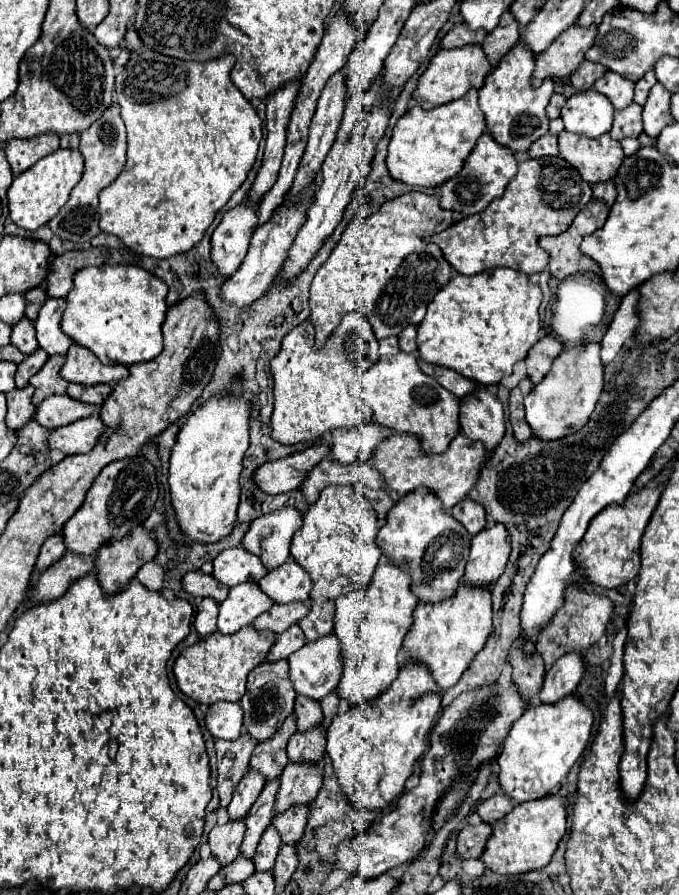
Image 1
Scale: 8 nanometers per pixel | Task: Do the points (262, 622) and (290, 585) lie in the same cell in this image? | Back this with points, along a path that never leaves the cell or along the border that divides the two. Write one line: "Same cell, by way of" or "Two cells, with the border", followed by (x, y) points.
Two cells, with the border (274, 604), (284, 605), (294, 603), (295, 601), (309, 603)

